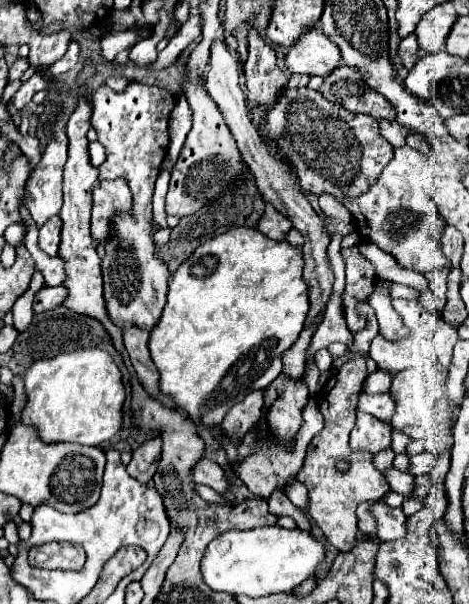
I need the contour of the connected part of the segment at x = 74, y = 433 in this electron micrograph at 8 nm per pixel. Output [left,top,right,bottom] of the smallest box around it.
[21,349,125,445]

